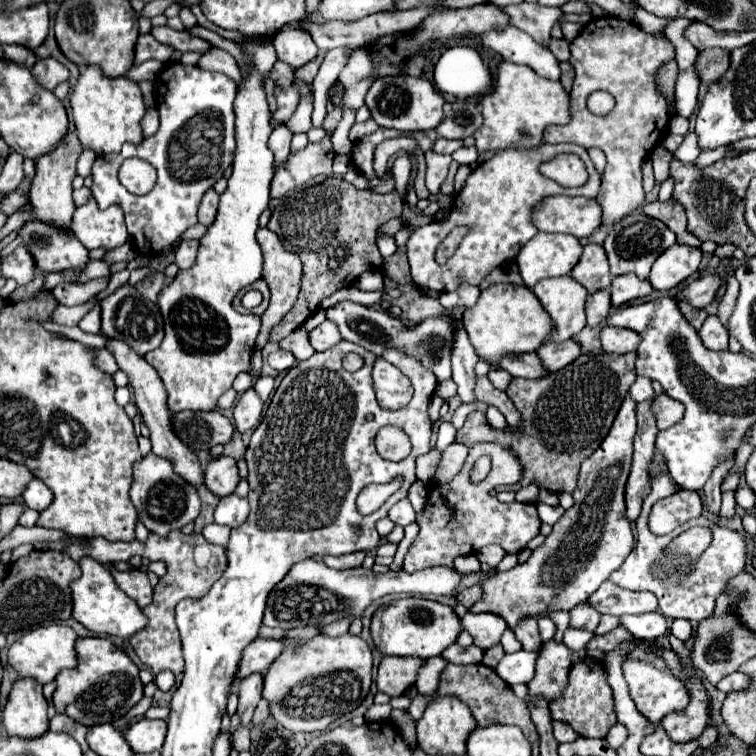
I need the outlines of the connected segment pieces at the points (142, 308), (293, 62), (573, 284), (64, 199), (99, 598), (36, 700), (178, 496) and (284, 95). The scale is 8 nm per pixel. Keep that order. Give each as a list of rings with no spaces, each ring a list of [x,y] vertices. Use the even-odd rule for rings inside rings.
[[[124,284],[110,296],[106,296],[100,302],[102,308],[102,334],[110,336],[114,340],[124,340],[130,344],[140,356],[160,346],[164,338],[164,326],[162,326],[162,314],[154,302],[144,298],[134,286]]]
[[[286,24],[280,32],[276,32],[272,42],[278,52],[278,60],[290,64],[294,70],[318,56],[318,46],[306,34],[306,30],[302,32],[298,26],[292,24]]]
[[[570,276],[542,280],[534,286],[534,294],[556,322],[556,330],[546,342],[562,342],[576,336],[586,324],[584,304],[588,292]]]
[[[74,132],[66,134],[66,140],[62,144],[58,144],[58,148],[54,148],[52,154],[40,156],[36,162],[36,174],[32,180],[32,188],[30,188],[30,202],[36,210],[36,218],[42,222],[52,222],[56,226],[68,228],[72,214],[74,214],[74,202],[72,202],[72,180],[76,176],[76,162],[82,154],[82,144],[78,144],[78,138]],[[72,138],[72,140],[68,140]],[[74,152],[74,154],[72,154]],[[70,154],[70,156],[64,156]]]
[[[84,556],[80,562],[82,574],[80,578],[70,582],[72,588],[72,618],[76,618],[82,626],[86,626],[90,632],[96,634],[110,634],[124,640],[130,640],[132,634],[136,634],[140,628],[144,628],[146,616],[142,610],[134,604],[132,598],[128,598],[112,580],[112,574],[106,566],[92,560],[90,556]]]
[[[18,676],[10,688],[8,702],[2,712],[2,726],[8,736],[36,738],[48,730],[46,698],[42,684],[34,678]]]
[[[154,452],[142,456],[138,462],[134,462],[134,482],[130,488],[132,502],[138,508],[140,522],[148,528],[148,532],[154,532],[156,536],[166,538],[172,530],[180,530],[186,524],[194,522],[200,514],[200,496],[198,490],[182,476],[178,476],[170,464],[170,460],[156,456]]]
[[[292,86],[278,92],[278,110],[274,112],[274,120],[282,122],[282,124],[288,122],[298,106],[298,100],[300,100],[300,94]]]

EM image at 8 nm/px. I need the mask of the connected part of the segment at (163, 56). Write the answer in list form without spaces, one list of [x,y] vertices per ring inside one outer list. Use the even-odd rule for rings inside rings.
[[[140,34],[138,42],[136,42],[136,58],[134,64],[146,62],[146,60],[160,60],[160,62],[168,62],[174,54],[174,48],[156,42],[150,34]]]

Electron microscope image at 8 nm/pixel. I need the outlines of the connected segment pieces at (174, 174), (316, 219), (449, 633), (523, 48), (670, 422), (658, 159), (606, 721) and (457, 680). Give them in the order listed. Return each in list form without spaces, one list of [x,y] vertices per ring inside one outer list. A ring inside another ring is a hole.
[[[178,62],[164,64],[162,72],[156,80],[158,88],[158,112],[160,117],[160,128],[154,136],[146,138],[142,144],[124,144],[120,154],[112,156],[98,156],[92,166],[92,196],[96,198],[100,208],[108,208],[110,204],[120,204],[126,216],[128,232],[138,248],[140,254],[146,256],[158,256],[166,246],[170,246],[186,228],[194,226],[198,204],[208,188],[214,186],[216,180],[222,178],[224,168],[232,164],[236,142],[234,142],[234,98],[236,98],[236,82],[228,78],[222,72],[208,72],[198,66],[184,66]],[[126,158],[148,158],[148,164],[152,164],[158,172],[158,182],[152,188],[152,192],[144,196],[130,194],[124,190],[124,186],[118,180],[118,168]]]
[[[332,176],[300,194],[286,196],[274,208],[268,228],[278,234],[288,252],[298,252],[302,260],[302,282],[296,304],[272,330],[270,340],[280,342],[286,338],[318,310],[322,298],[344,286],[352,286],[366,270],[382,270],[384,276],[396,283],[412,284],[406,247],[398,248],[392,256],[384,258],[376,246],[376,228],[400,214],[402,198],[396,192],[376,194],[370,190],[358,190],[340,176]]]
[[[416,596],[400,598],[390,606],[378,608],[370,624],[374,644],[384,656],[416,656],[416,658],[440,656],[450,644],[456,642],[460,632],[462,632],[460,618],[450,606]]]
[[[514,26],[482,32],[480,40],[484,46],[496,50],[502,58],[514,64],[530,66],[536,74],[548,80],[560,80],[560,66],[556,56],[548,48],[542,48],[532,36]]]
[[[660,394],[660,396],[654,398],[652,412],[656,414],[658,428],[666,430],[666,428],[674,426],[684,416],[684,406],[678,400],[674,400],[674,398],[666,396],[666,394]]]
[[[656,146],[652,152],[652,162],[654,162],[654,178],[656,184],[662,184],[668,178],[668,164],[672,160],[672,154],[664,146]]]
[[[584,658],[576,664],[572,664],[570,672],[568,672],[568,686],[564,688],[562,698],[556,698],[550,702],[552,718],[574,726],[576,734],[580,734],[580,736],[604,738],[608,734],[608,730],[618,722],[616,712],[614,712],[612,688],[608,684],[606,676],[608,674],[606,674],[602,662],[598,662],[598,660]]]
[[[446,666],[440,672],[440,682],[438,682],[436,694],[438,696],[452,696],[452,698],[462,700],[470,708],[478,726],[512,724],[512,726],[518,726],[530,742],[538,740],[538,732],[536,732],[536,726],[530,720],[530,710],[528,710],[526,702],[518,700],[514,696],[512,688],[488,666]]]

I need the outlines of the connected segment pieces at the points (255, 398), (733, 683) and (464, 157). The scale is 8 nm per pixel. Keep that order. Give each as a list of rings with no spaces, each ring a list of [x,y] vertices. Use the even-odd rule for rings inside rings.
[[[254,388],[246,390],[238,404],[234,406],[234,422],[236,422],[236,428],[240,432],[246,432],[250,428],[256,428],[258,422],[260,422],[260,416],[262,416],[262,400],[260,396],[254,392]]]
[[[732,672],[728,676],[724,676],[720,682],[718,682],[718,690],[722,692],[738,692],[738,690],[746,690],[750,686],[750,676],[742,674],[742,672]]]
[[[470,146],[470,148],[460,148],[460,150],[456,150],[454,154],[452,154],[452,158],[458,162],[458,164],[474,164],[474,162],[478,162],[478,152],[476,152],[476,148],[474,146]]]

